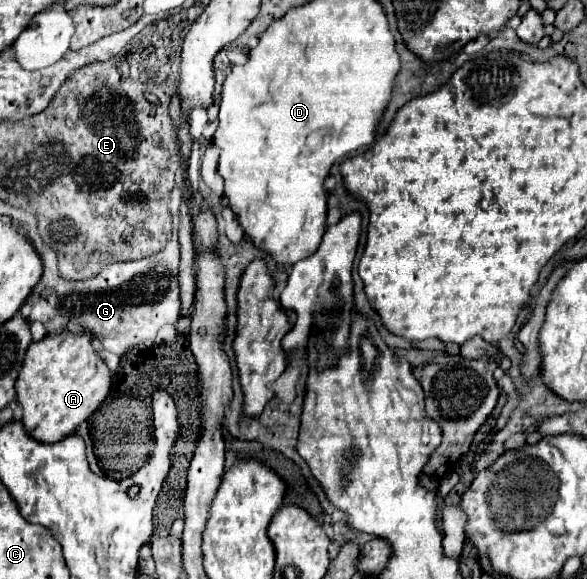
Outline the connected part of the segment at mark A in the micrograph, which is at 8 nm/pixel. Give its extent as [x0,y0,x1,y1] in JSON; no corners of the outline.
[17,332,111,444]

